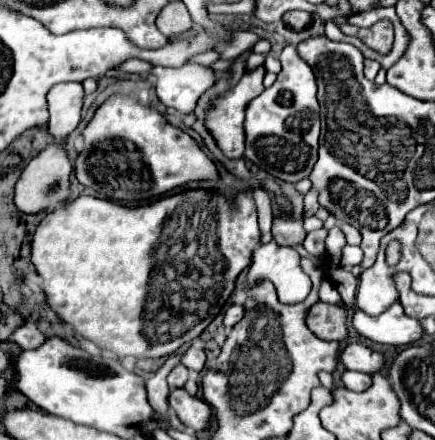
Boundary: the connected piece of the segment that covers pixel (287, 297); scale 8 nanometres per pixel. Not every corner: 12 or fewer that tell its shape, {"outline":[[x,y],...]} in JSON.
{"outline":[[275,241],[253,251],[249,281],[269,279],[285,305],[303,301],[311,279],[299,253]]}

